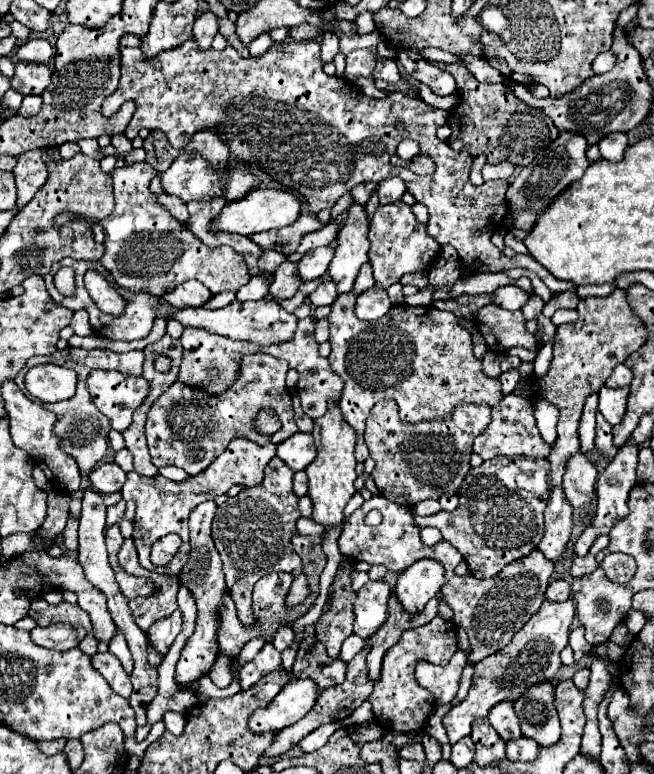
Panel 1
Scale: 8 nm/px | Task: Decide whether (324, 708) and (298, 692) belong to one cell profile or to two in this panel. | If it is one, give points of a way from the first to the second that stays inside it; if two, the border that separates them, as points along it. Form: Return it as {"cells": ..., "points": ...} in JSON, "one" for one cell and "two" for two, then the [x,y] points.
{"cells":"two","points":[[276,733],[288,726],[292,726],[292,724],[296,724],[298,720],[307,716],[316,703],[319,691]]}

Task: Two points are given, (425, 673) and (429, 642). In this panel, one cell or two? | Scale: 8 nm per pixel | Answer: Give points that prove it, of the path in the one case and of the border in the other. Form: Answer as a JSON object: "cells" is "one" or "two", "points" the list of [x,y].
{"cells":"two","points":[[437,704],[434,694],[418,684],[415,677],[416,666],[421,661],[445,666],[459,648]]}

